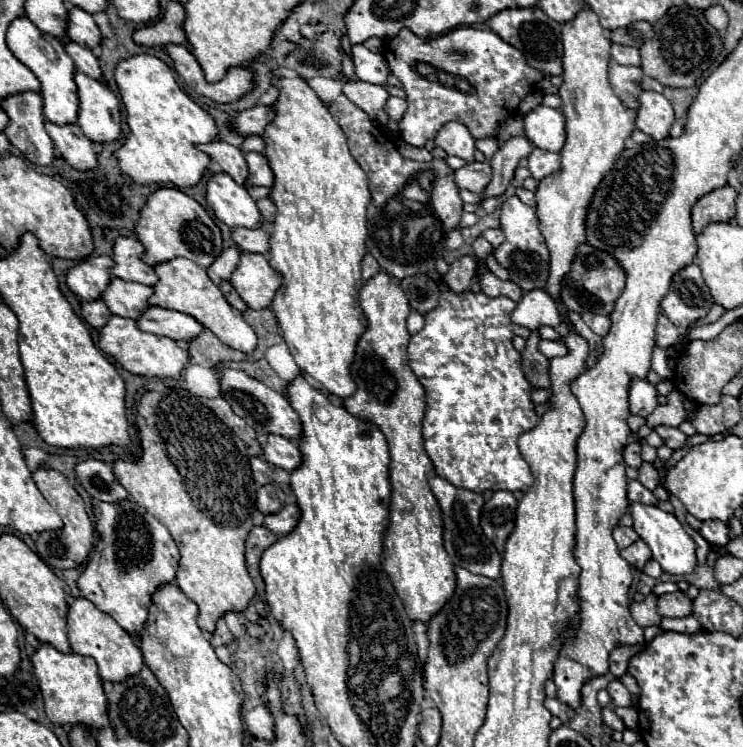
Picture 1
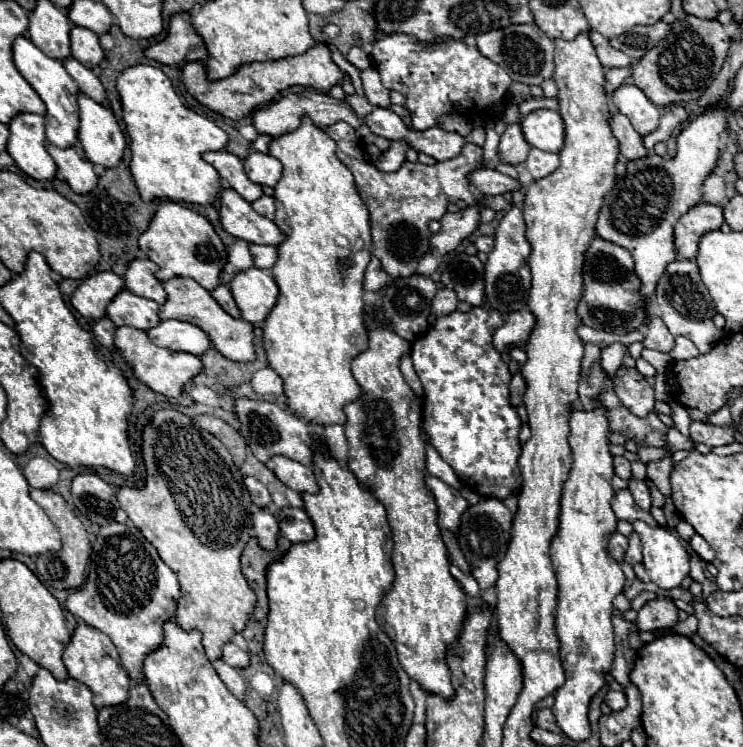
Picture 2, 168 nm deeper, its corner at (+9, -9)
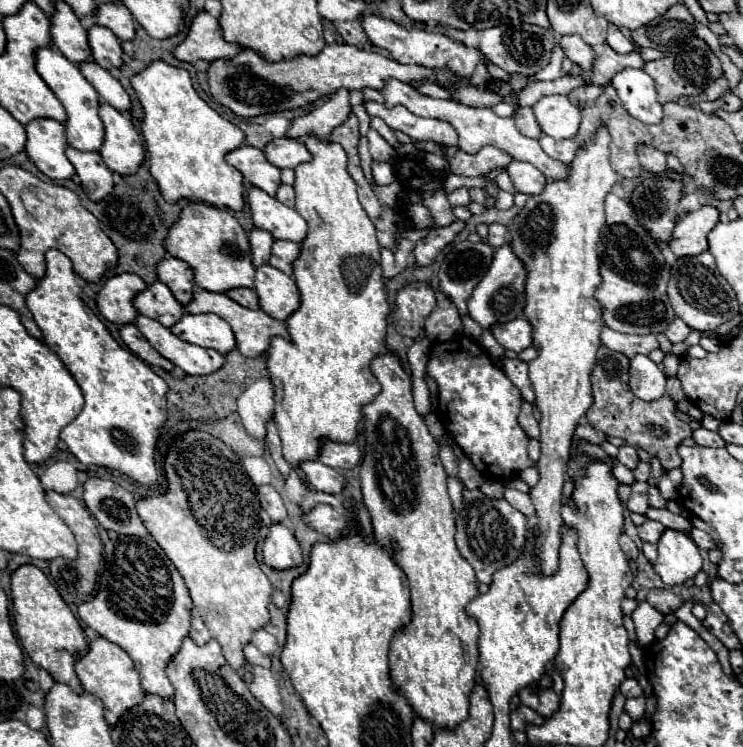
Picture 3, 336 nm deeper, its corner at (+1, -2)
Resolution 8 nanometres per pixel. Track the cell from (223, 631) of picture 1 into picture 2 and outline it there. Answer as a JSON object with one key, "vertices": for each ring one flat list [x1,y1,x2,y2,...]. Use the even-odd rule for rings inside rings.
{"vertices":[[228,642,222,648,222,660,234,668,246,668,248,666,248,654,244,650,240,650,236,644]]}

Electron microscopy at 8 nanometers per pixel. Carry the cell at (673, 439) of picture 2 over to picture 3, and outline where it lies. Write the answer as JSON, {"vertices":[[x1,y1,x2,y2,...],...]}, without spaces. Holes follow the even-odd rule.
{"vertices":[[704,427,696,429,696,431,692,433,692,437,694,437,694,441,696,441,698,445,704,445,704,447,726,447,726,441,724,441,716,431,708,431,708,429,704,429]]}

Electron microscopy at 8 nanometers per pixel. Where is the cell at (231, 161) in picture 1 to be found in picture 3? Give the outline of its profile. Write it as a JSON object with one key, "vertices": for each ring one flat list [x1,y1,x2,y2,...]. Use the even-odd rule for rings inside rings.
{"vertices":[[242,145,242,147,234,149,232,153,228,153,226,161,230,165,234,165,248,183,266,191,268,195,276,195,276,189,282,185,280,169,276,165,272,165,264,157,264,151,260,151,256,147]]}

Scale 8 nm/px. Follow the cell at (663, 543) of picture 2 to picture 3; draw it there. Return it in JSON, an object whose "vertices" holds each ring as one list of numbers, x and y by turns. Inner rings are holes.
{"vertices":[[666,529,658,541,654,571,666,585,682,585,702,569,702,555,696,543,682,531]]}

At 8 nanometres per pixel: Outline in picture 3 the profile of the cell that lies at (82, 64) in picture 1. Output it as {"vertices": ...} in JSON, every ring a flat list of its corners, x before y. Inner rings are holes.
{"vertices":[[94,61,80,63,80,71,82,71,82,75,92,83,92,87,98,91,98,95,102,97,102,99,100,99,102,103,112,105,112,107,118,109,118,111,130,111,130,109,132,109,128,93,124,91,124,87,120,85,120,81,110,75,110,71,102,69,102,67,100,67,98,63,94,63]]}

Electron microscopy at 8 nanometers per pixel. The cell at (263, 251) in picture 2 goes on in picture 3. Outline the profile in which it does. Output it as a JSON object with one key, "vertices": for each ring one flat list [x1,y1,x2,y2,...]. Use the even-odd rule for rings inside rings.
{"vertices":[[276,241,270,257,270,265,292,275,292,263,300,257,300,245,294,241]]}

